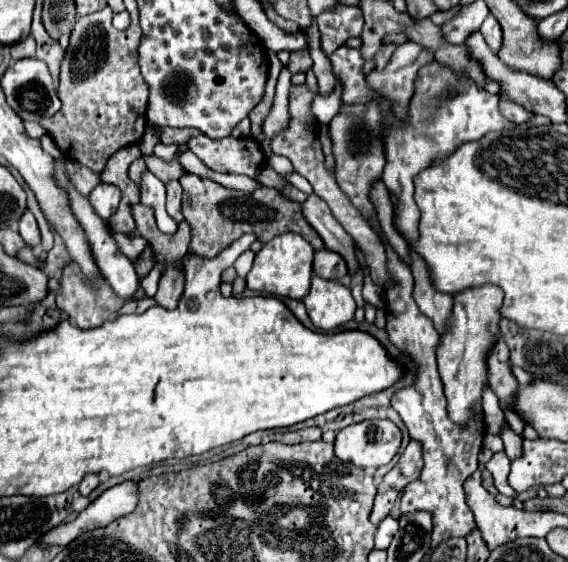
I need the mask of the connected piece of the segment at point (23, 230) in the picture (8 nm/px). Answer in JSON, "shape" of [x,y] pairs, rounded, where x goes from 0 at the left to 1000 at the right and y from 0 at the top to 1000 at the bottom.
{"shape":[[[53,374],[42,377],[39,391],[32,395],[32,413],[39,416],[39,423],[56,438],[63,441],[70,434],[70,409],[67,409],[67,399],[63,399],[63,388]]]}

